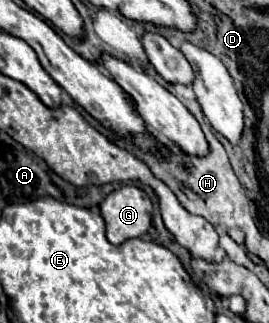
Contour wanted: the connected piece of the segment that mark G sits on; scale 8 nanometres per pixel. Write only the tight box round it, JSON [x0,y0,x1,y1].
[100,185,152,245]

